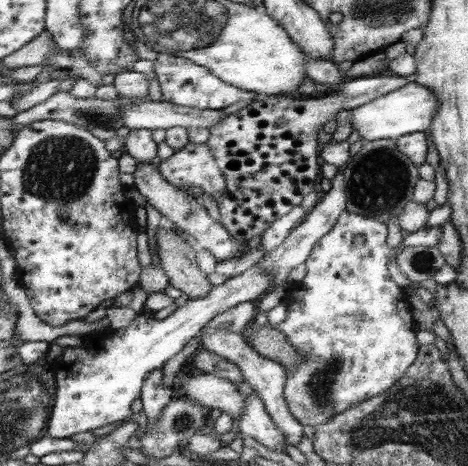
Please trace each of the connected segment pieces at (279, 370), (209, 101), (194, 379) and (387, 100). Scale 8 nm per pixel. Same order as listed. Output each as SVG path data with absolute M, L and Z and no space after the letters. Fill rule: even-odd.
M217 328L202 333L201 345L202 348L207 348L208 351L215 352L218 356L223 356L226 360L231 360L234 364L239 365L246 382L253 386L253 392L258 394L263 401L267 411L271 413L272 420L280 427L289 444L296 446L302 435L305 434L303 424L296 420L284 400L283 391L287 377L285 368L279 362L270 360L254 350L248 344L243 333L232 332L225 328Z
M158 53L153 61L154 70L161 86L162 100L172 101L174 104L186 106L186 108L202 108L202 110L218 111L236 102L253 100L257 93L236 88L227 81L220 80L204 65L196 64L181 56L172 56L172 53Z
M181 374L176 381L184 396L207 408L218 408L232 417L234 428L239 425L244 407L244 396L237 385L212 374Z
M412 81L394 92L389 91L384 96L375 98L371 103L364 104L364 107L352 110L350 122L352 130L358 132L360 139L370 142L382 139L398 140L400 136L430 129L438 114L439 105L432 89Z

